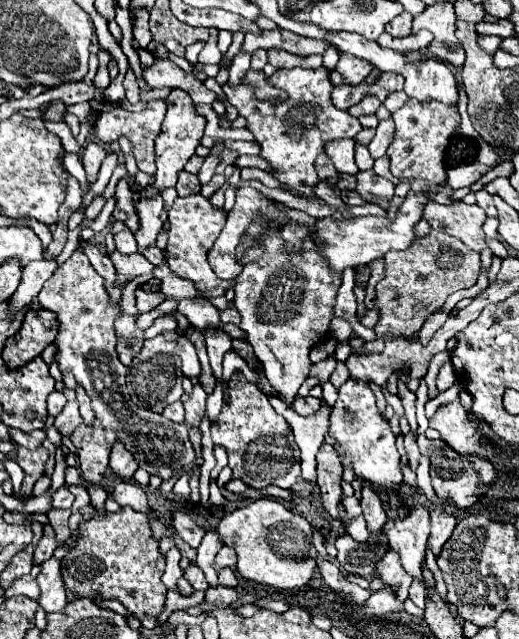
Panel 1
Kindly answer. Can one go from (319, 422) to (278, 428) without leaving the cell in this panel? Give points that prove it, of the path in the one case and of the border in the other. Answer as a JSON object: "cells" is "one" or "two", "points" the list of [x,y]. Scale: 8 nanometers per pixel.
{"cells":"two","points":[[268,396],[269,402],[276,413],[283,415],[289,422],[295,443],[299,446],[301,477]]}

